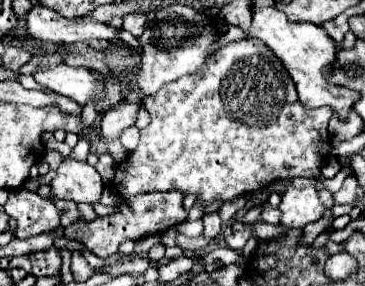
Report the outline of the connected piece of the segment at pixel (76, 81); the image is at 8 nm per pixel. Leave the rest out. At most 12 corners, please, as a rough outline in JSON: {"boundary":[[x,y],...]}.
{"boundary":[[65,63],[35,69],[33,79],[85,107],[105,83]]}

